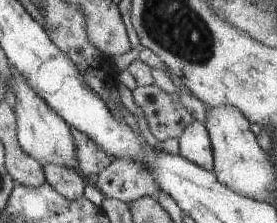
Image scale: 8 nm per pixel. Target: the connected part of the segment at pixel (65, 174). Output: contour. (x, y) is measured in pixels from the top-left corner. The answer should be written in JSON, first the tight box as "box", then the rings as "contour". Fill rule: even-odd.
{"box":[44,164,88,201],"contour":[[[47,164],[44,167],[44,175],[46,182],[69,201],[77,200],[77,196],[83,196],[83,190],[88,183],[77,169],[59,164]]]}

